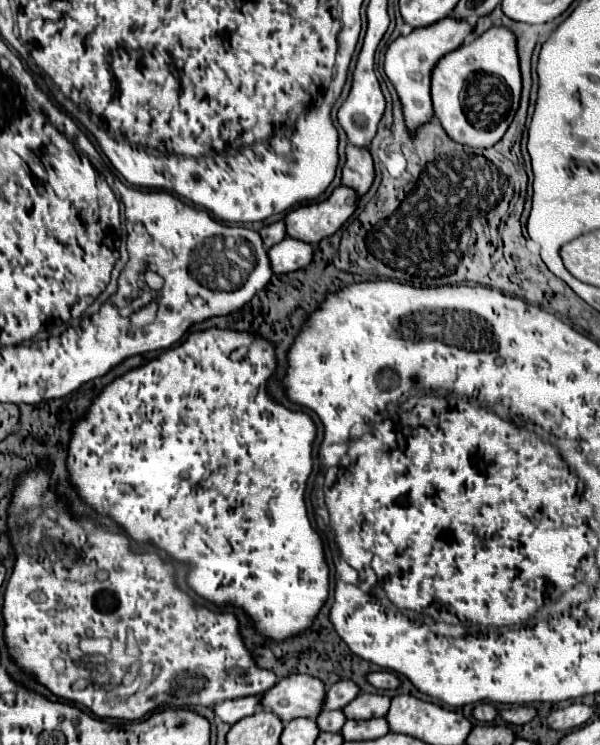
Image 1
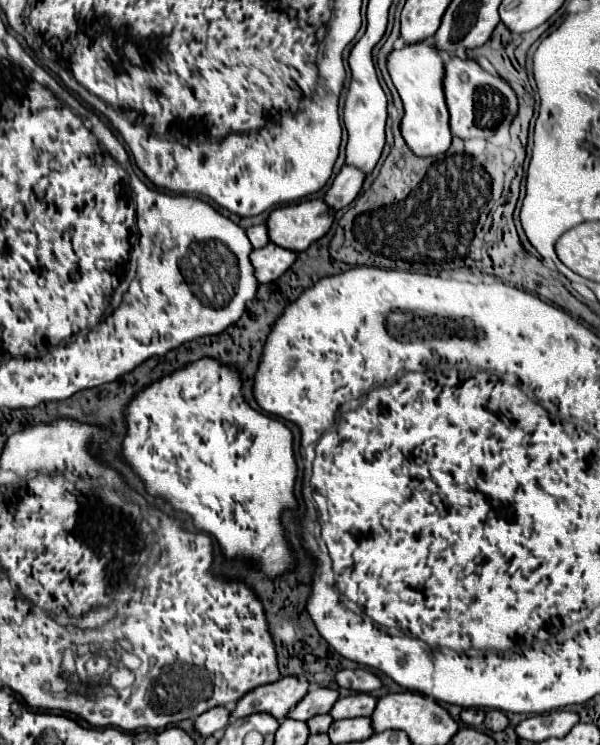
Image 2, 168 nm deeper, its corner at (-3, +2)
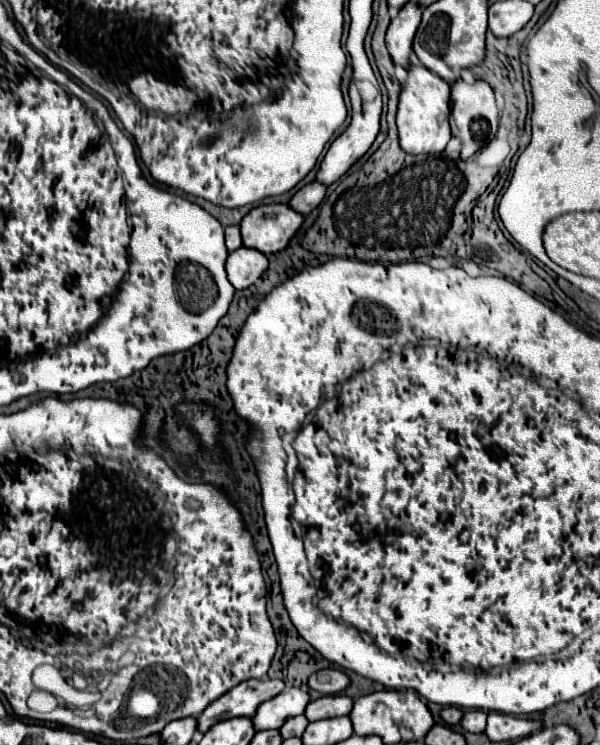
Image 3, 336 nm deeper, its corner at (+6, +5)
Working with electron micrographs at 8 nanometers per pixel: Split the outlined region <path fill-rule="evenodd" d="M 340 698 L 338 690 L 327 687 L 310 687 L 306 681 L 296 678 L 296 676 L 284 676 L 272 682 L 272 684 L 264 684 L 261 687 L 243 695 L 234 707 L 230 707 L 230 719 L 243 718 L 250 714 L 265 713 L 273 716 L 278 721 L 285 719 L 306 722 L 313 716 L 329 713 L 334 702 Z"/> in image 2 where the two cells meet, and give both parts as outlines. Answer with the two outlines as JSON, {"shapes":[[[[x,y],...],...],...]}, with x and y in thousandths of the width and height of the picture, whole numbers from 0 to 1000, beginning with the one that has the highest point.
{"shapes":[[[[473,907],[453,918],[440,918],[405,933],[390,949],[383,949],[383,965],[442,957],[463,968],[475,968],[480,957],[512,932],[515,922],[513,915],[493,907]]],[[[515,922],[512,932],[480,957],[477,965],[510,969],[522,961],[545,958],[563,937],[567,937],[563,926],[545,922]]]]}

